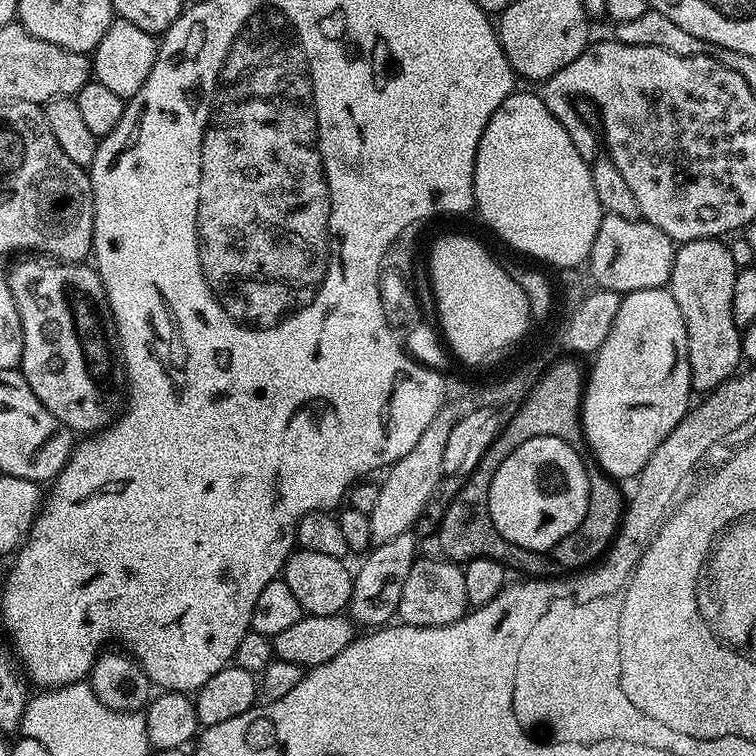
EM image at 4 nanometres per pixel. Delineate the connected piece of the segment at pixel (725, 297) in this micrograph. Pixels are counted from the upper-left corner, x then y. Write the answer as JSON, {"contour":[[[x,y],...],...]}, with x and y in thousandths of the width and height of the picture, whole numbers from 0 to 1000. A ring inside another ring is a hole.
{"contour":[[[956,316],[907,317],[894,329],[886,385],[892,399],[897,399],[897,410],[902,410],[902,426],[907,426],[917,520],[942,519],[980,485],[981,439],[971,426],[968,409],[975,358],[964,324]]]}

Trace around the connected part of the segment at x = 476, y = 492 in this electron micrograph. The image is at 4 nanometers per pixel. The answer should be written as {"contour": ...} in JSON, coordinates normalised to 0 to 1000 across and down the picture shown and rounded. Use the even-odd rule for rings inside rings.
{"contour":[[[761,475],[735,476],[726,487],[721,485],[716,500],[700,516],[700,521],[688,534],[684,534],[661,573],[651,577],[651,587],[638,601],[632,616],[614,631],[614,642],[606,648],[601,664],[590,675],[579,700],[579,716],[589,737],[598,738],[603,730],[603,702],[612,696],[614,688],[631,688],[635,693],[644,694],[648,689],[648,638],[653,638],[653,627],[664,611],[690,585],[696,585],[708,577],[731,577],[743,579],[770,606],[775,616],[775,632],[780,643],[778,655],[778,673],[775,685],[743,717],[730,724],[729,739],[735,739],[741,751],[757,751],[751,754],[772,754],[787,747],[803,731],[808,718],[815,713],[815,705],[820,701],[820,690],[825,685],[828,671],[827,652],[820,652],[821,642],[811,631],[795,619],[790,611],[783,594],[778,591],[778,583],[772,579],[772,562],[770,560],[770,536],[772,533],[772,511],[775,507],[775,492],[770,485],[761,481]]]}

